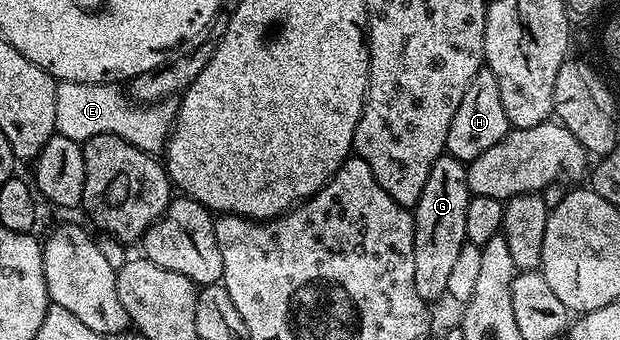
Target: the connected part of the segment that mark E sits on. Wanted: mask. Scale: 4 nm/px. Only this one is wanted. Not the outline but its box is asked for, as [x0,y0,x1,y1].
[56,81,178,155]

